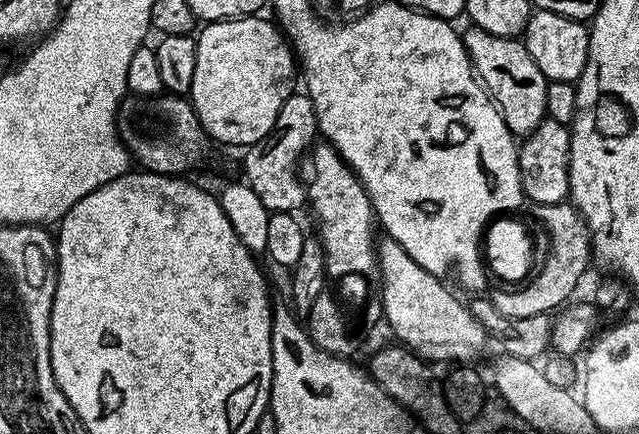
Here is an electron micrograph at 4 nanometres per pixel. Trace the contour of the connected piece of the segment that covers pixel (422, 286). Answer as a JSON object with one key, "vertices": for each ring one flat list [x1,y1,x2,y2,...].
{"vertices":[[385,234,379,235,376,240,376,251,378,254,376,276,379,276,379,278,382,279,382,293,380,293,380,299,382,301,382,315,385,323,390,323,390,328,392,331,394,331,393,339,397,341,397,343,409,348,410,351,422,357,423,361,426,362,434,362,430,360,454,360,450,362,453,362,458,366,470,366,475,362,478,362,474,360,481,358,482,351,485,350,486,344,488,345,488,337,486,334,486,329,483,328,479,320,474,319,469,307,467,307,465,303,461,304,461,302,458,301,457,298,454,297,444,285,442,285,443,281,439,279,439,277,434,276,428,270,424,270,424,266,420,266,417,262,415,262,414,259,412,259,412,257,410,257,408,254,408,250,404,250,404,246,400,246,400,242,396,242,391,238,391,236,387,236]]}

